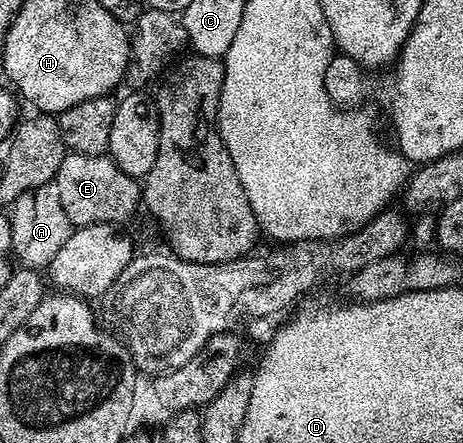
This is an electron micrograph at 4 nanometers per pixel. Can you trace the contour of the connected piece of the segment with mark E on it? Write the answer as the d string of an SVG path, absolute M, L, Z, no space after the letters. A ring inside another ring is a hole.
M68 152L52 182L59 186L64 213L74 228L105 222L126 224L122 222L140 210L139 179L128 176L109 156Z

